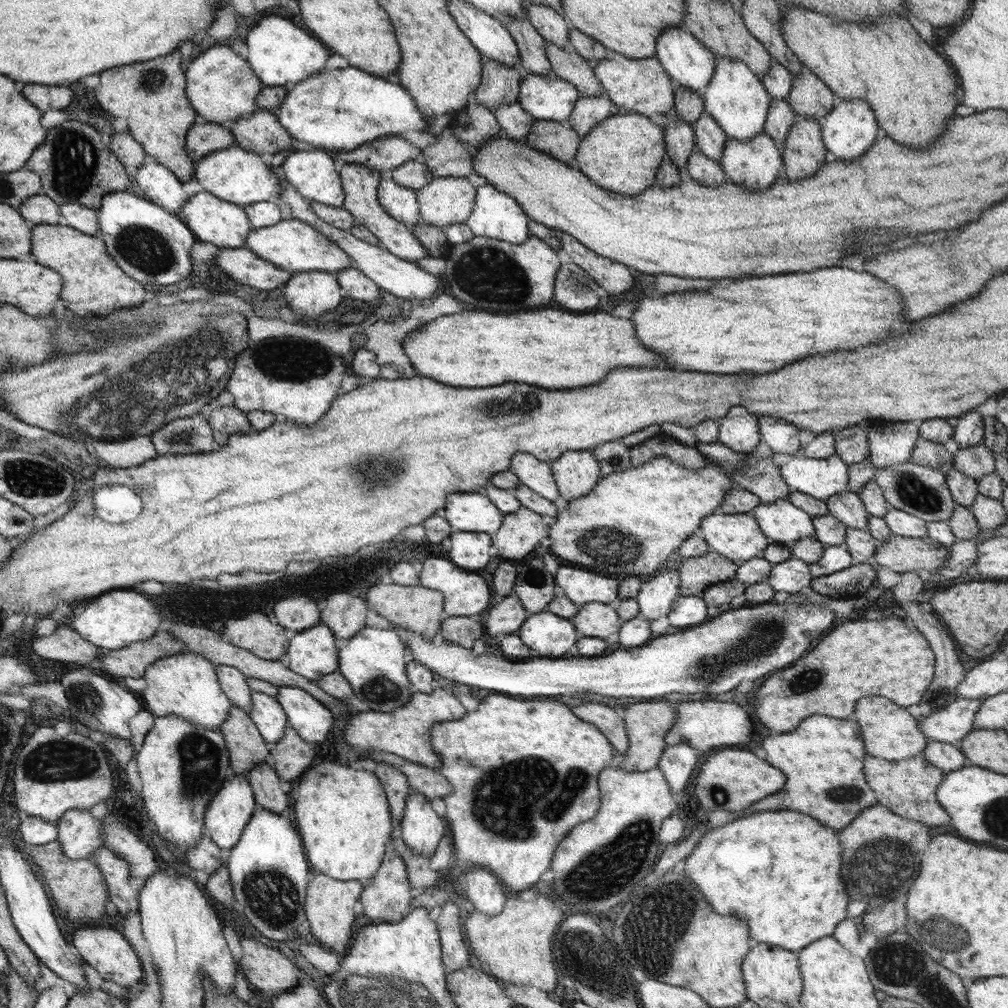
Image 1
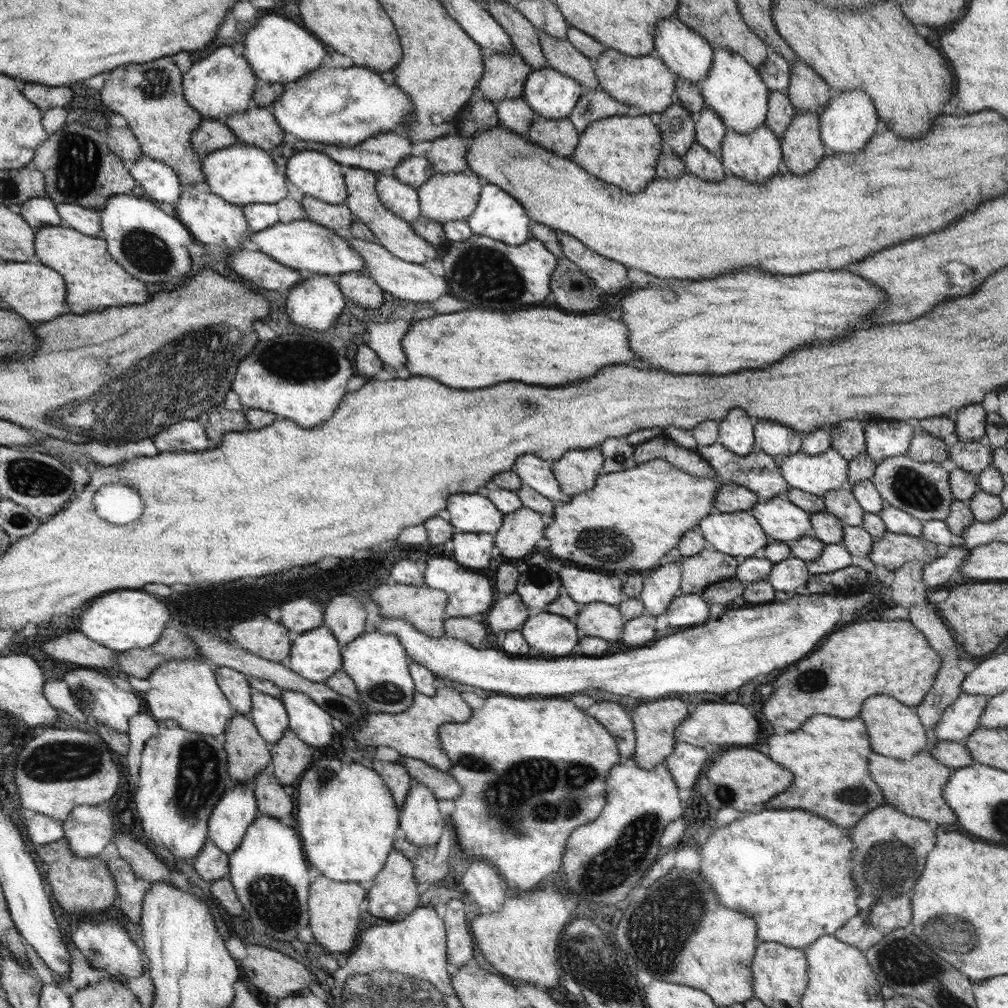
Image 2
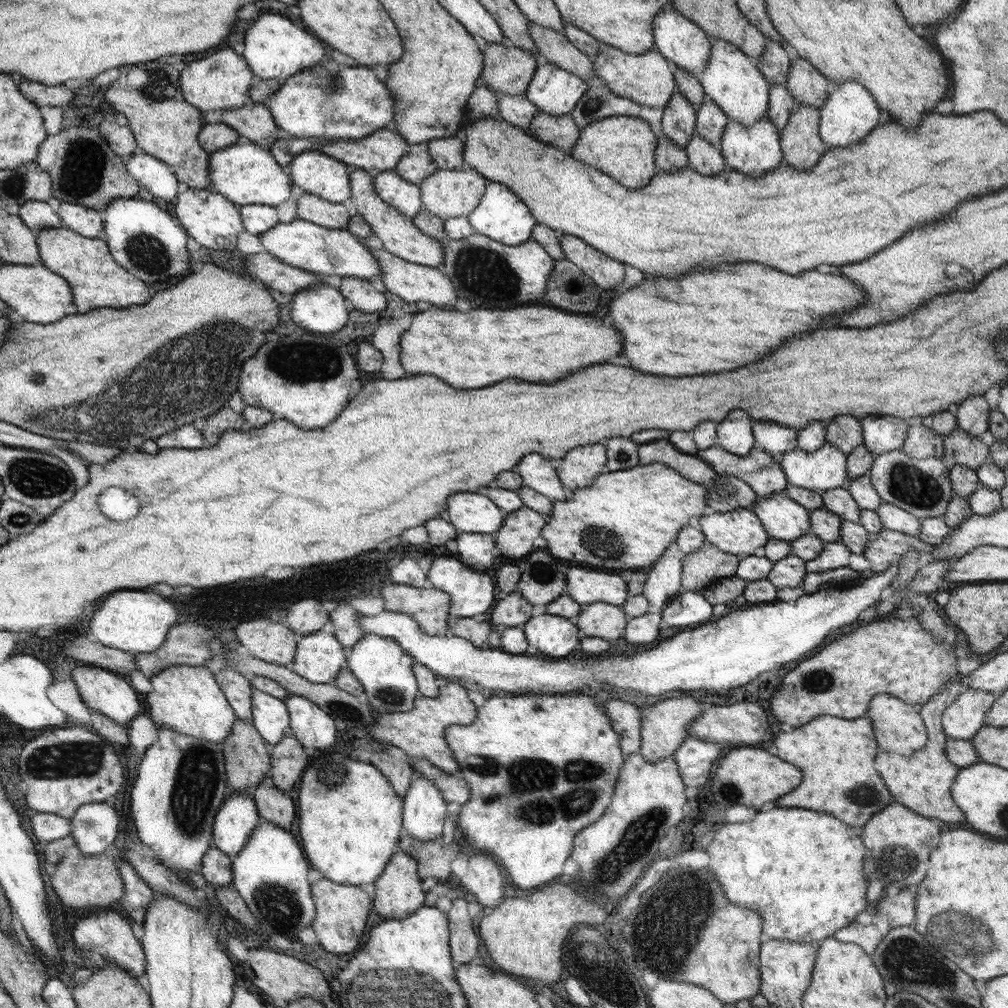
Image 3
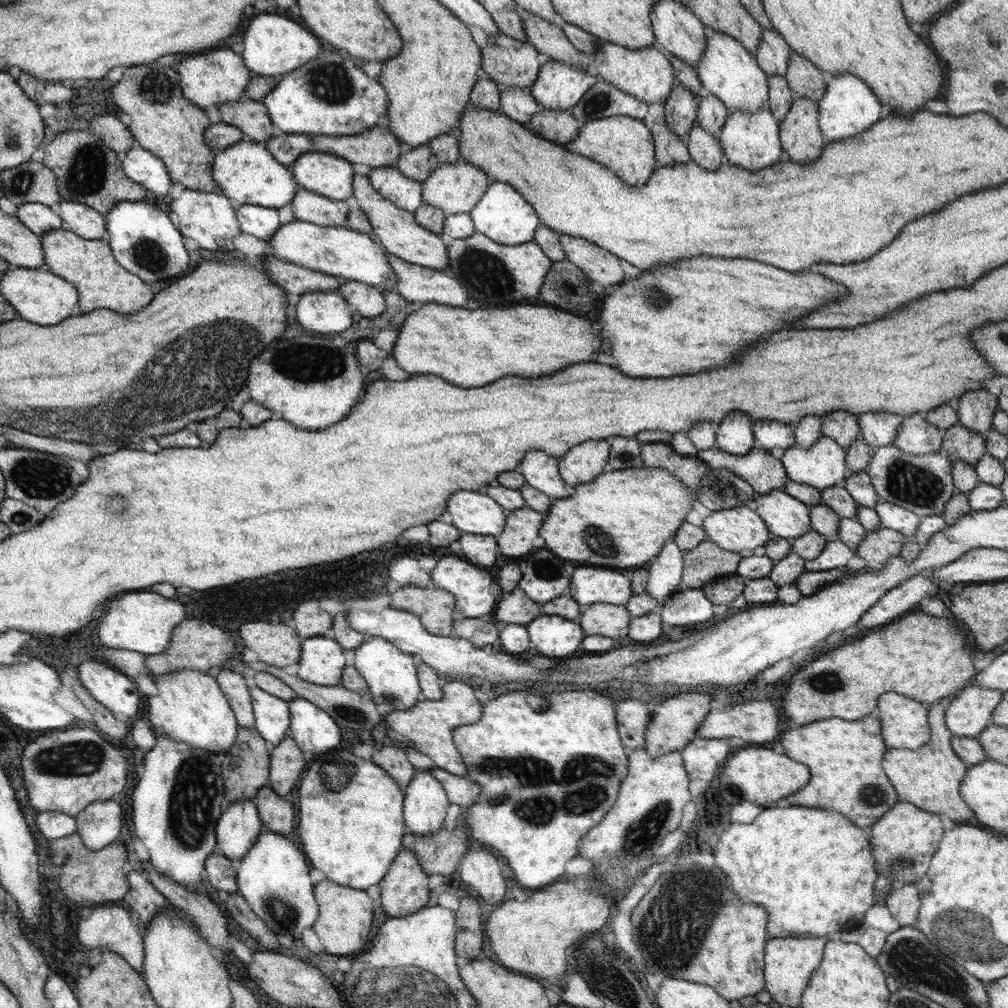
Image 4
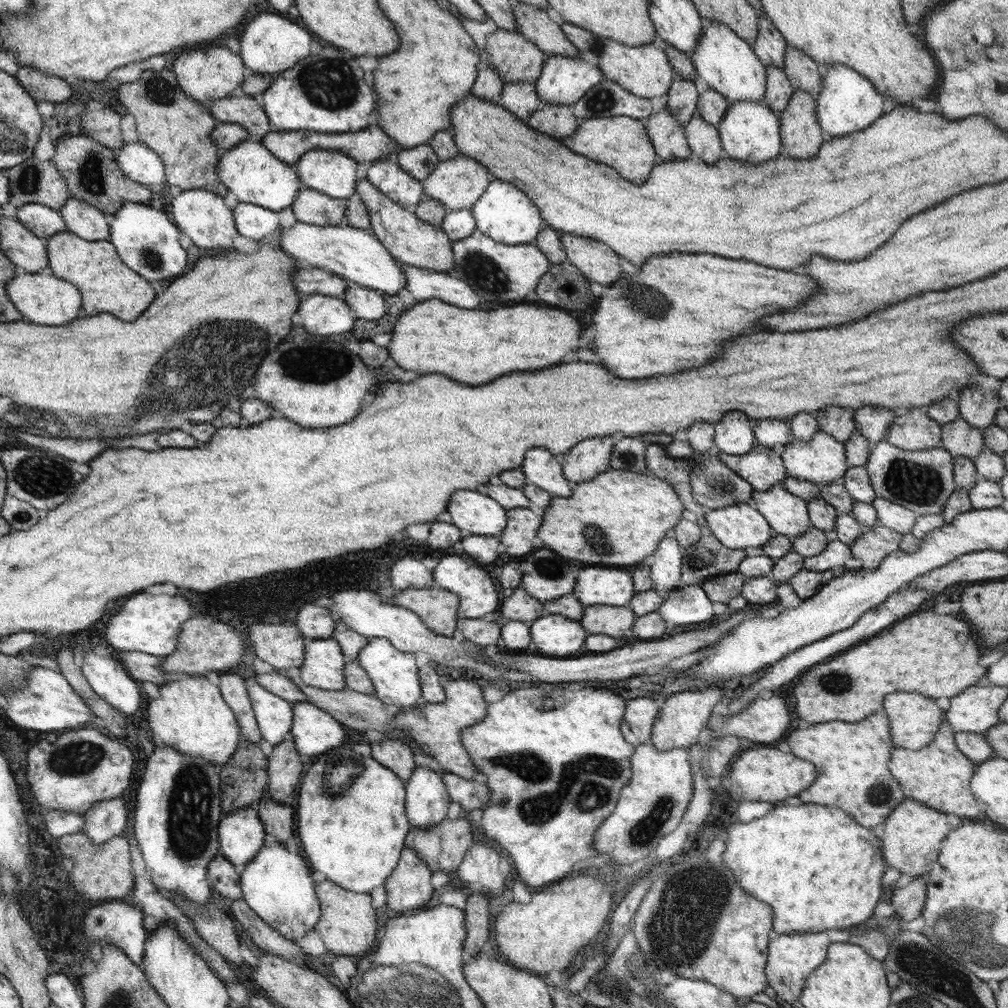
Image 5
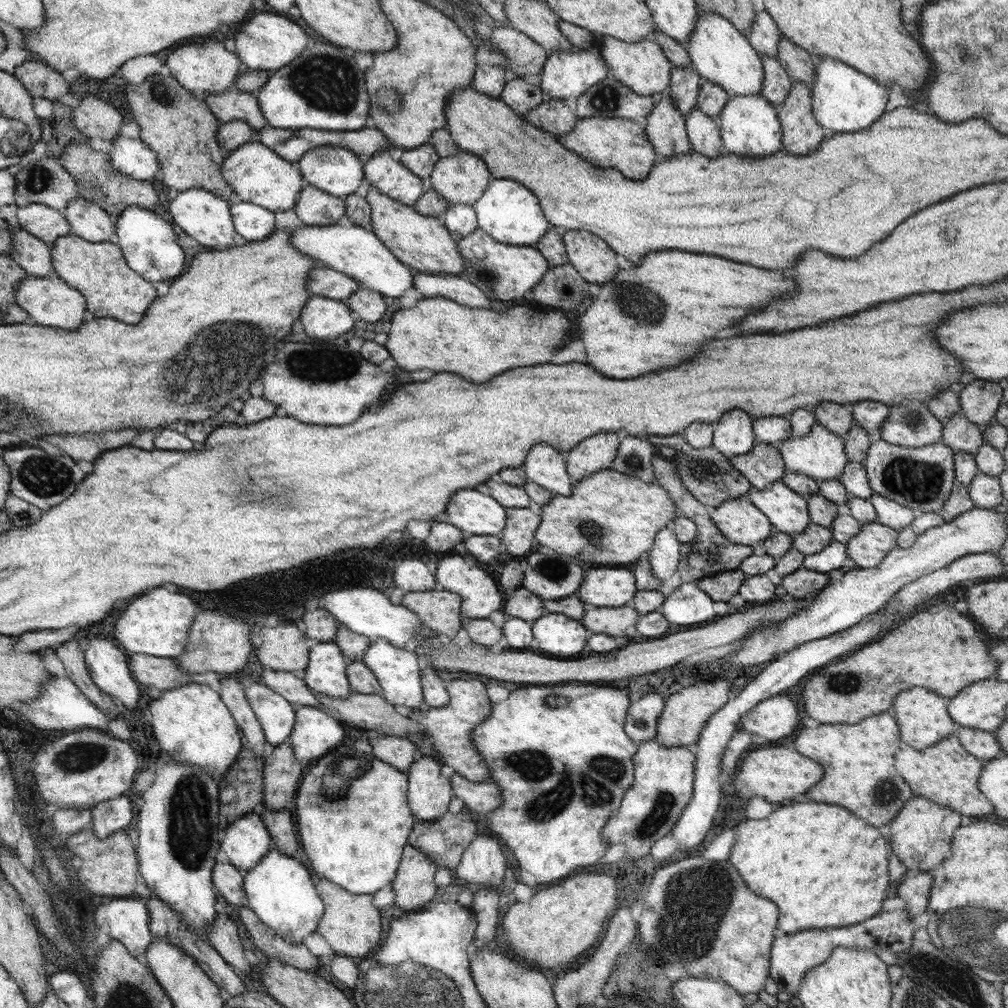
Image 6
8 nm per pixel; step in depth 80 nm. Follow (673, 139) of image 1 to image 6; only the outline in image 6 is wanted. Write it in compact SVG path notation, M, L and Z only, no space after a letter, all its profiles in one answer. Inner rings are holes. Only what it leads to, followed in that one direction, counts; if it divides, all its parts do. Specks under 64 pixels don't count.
M675 66L668 93L672 96L677 108L686 115L696 106L696 98L700 90L700 74L691 66Z

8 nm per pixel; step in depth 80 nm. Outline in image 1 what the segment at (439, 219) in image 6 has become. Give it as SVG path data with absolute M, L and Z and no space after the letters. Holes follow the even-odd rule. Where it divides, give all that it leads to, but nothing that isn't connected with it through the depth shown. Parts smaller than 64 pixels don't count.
M344 164L340 172L342 184L345 185L344 207L355 218L356 224L368 228L386 246L387 250L398 258L415 262L419 258L429 256L423 244L418 242L417 237L413 235L413 231L406 228L406 225L402 224L401 221L394 220L394 217L390 216L382 207L380 198L377 197L377 191L381 179L386 175L385 173L368 168L364 164Z

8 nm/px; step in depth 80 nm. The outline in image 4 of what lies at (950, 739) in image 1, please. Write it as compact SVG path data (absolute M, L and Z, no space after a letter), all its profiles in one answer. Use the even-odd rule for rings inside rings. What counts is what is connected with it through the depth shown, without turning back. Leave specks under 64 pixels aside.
M968 684L951 700L945 710L945 723L953 736L977 737L988 725L992 725L993 710L1002 700L1003 691Z

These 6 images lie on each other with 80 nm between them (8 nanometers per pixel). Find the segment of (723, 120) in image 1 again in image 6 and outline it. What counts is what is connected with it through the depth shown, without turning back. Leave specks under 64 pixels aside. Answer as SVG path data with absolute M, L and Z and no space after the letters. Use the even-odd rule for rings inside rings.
M700 10L692 38L684 47L690 55L691 67L706 80L724 88L730 97L757 95L764 86L765 69L761 55L732 21L716 12Z

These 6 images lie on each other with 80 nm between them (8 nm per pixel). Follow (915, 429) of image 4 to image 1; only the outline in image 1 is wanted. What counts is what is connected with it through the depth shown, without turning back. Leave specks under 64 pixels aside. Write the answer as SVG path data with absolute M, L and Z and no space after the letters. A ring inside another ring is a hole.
M919 438L913 448L911 461L939 470L947 476L951 471L950 468L954 466L954 457L943 444Z

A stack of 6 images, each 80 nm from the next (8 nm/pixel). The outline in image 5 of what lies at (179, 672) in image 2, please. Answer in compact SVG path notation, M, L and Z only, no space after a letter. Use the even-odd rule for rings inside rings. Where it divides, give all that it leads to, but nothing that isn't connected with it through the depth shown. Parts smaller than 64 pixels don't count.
M204 675L174 676L159 686L160 697L148 700L148 722L155 746L172 745L178 752L223 766L240 746L241 727L236 713L220 690Z

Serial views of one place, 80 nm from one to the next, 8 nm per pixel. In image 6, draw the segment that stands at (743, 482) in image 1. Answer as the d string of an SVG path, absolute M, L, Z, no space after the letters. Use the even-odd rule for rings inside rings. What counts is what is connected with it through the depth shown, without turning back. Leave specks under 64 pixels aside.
M756 443L752 451L743 455L729 457L728 459L730 464L750 481L753 488L762 490L784 478L785 472L788 470L784 457L781 455L781 451L779 451L775 445L766 443Z

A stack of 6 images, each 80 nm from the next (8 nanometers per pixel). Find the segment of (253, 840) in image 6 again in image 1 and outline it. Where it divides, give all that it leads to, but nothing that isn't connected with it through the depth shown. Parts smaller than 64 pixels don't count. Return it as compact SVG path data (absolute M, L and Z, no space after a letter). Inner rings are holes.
M232 775L225 780L220 790L213 796L209 806L206 807L204 834L208 835L220 848L230 850L236 847L241 839L242 831L245 830L246 824L249 823L257 807L257 799L247 776Z

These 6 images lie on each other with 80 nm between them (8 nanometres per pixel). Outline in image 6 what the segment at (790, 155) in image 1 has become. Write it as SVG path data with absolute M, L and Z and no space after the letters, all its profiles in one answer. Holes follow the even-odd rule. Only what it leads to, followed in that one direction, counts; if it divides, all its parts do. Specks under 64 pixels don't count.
M794 82L786 100L779 105L778 116L784 130L786 153L812 155L828 136L813 115L813 91L809 85Z

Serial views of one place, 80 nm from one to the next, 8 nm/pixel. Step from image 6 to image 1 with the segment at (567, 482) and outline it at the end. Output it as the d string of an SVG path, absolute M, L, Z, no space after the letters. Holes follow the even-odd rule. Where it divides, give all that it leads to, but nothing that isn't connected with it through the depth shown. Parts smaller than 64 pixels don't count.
M518 453L512 458L509 471L517 473L520 484L537 492L540 496L554 501L560 496L556 478L553 476L552 463L541 461L530 453Z

